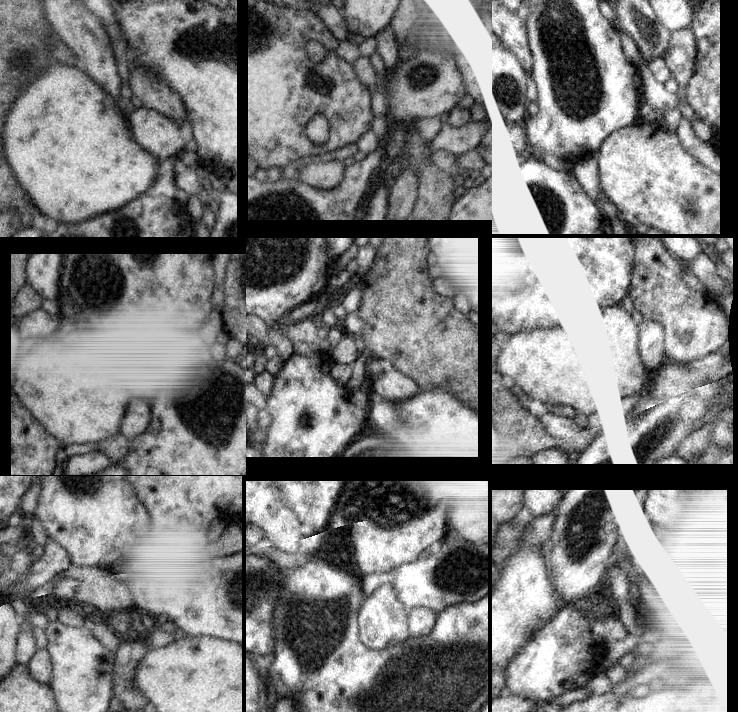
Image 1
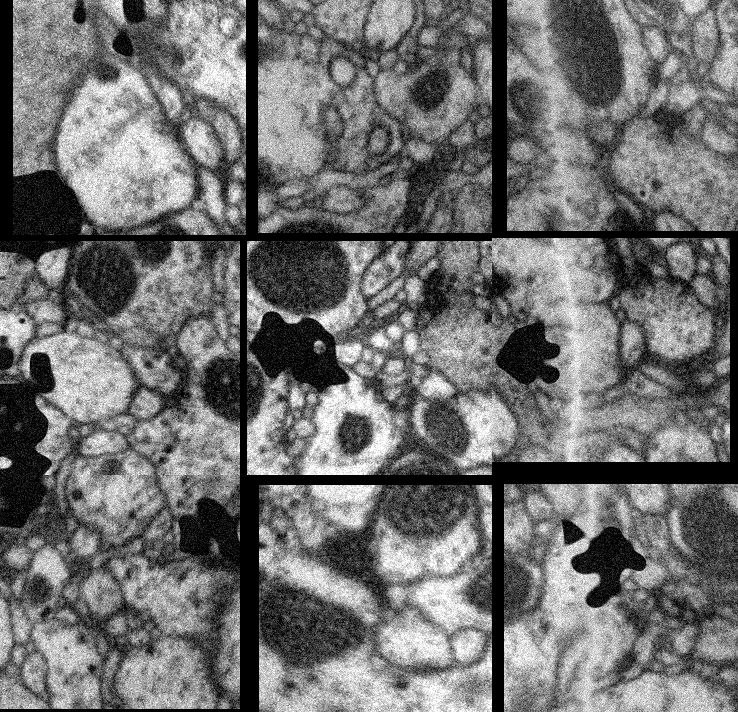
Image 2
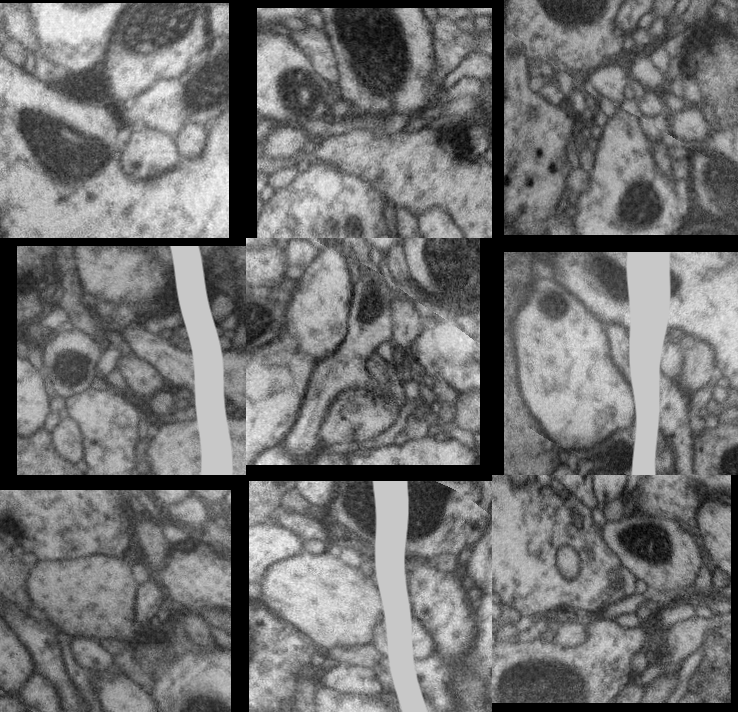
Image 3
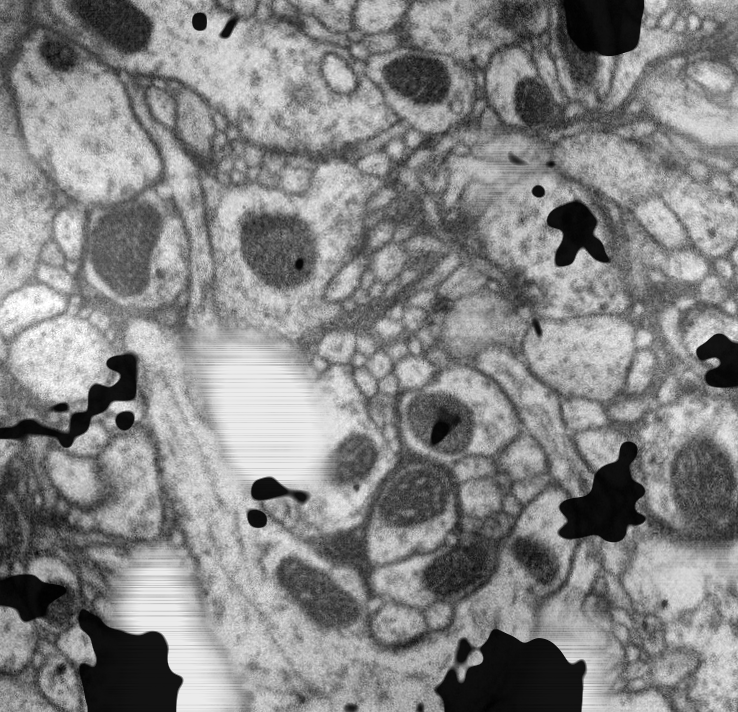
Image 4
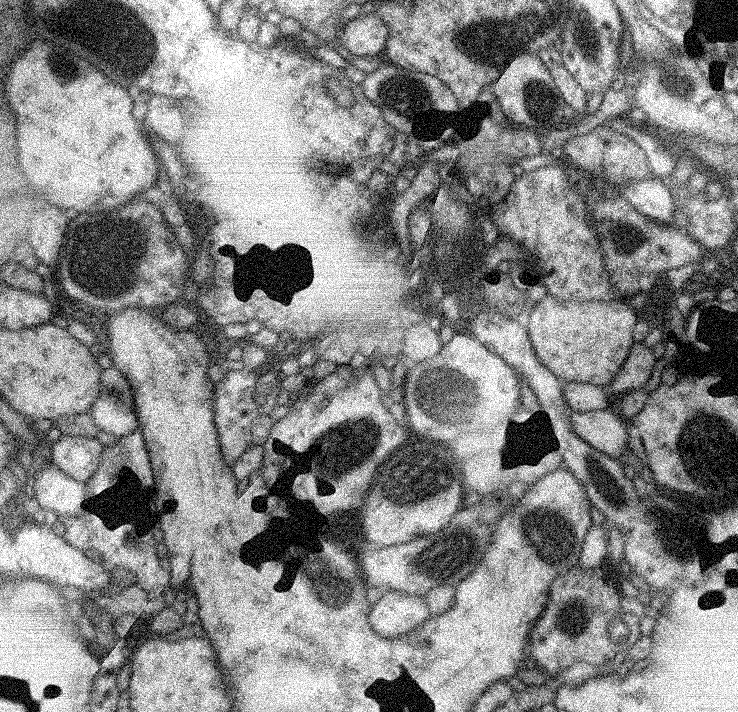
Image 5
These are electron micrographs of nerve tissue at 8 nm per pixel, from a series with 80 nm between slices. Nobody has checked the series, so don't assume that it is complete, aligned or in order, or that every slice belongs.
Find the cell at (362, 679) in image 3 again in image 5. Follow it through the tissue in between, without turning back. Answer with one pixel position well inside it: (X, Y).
(81, 458)

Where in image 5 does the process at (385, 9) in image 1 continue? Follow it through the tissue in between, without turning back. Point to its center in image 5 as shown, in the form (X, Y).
(366, 36)

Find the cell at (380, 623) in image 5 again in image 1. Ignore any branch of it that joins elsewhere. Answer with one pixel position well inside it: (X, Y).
(384, 620)

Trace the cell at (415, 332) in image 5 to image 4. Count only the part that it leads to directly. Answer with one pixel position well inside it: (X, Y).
(415, 373)

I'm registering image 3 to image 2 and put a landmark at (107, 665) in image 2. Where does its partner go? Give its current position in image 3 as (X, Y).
(144, 435)

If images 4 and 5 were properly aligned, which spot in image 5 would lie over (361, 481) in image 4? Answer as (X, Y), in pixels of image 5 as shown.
(366, 454)

